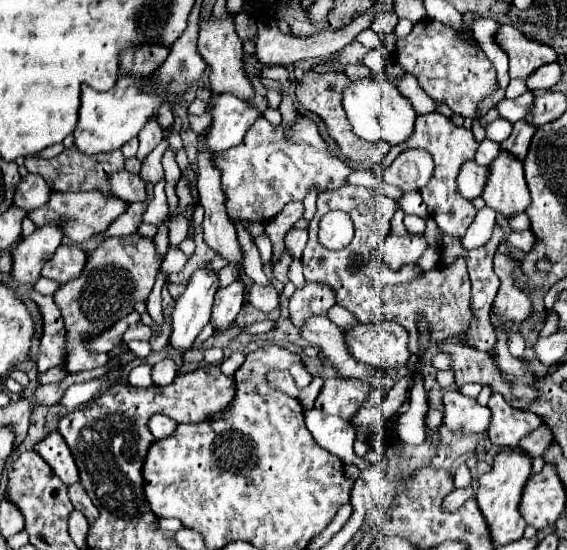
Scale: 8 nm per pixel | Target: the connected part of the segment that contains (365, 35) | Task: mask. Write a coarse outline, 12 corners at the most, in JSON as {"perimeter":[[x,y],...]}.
{"perimeter":[[371,28],[362,31],[354,40],[367,43],[370,49],[383,47]]}

